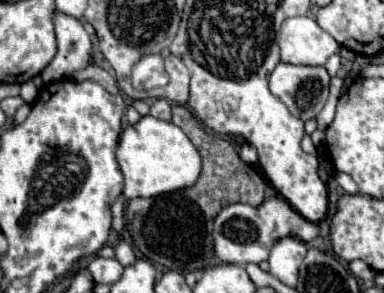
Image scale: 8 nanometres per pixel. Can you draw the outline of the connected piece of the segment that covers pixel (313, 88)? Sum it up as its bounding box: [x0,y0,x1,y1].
[268,62,330,122]

